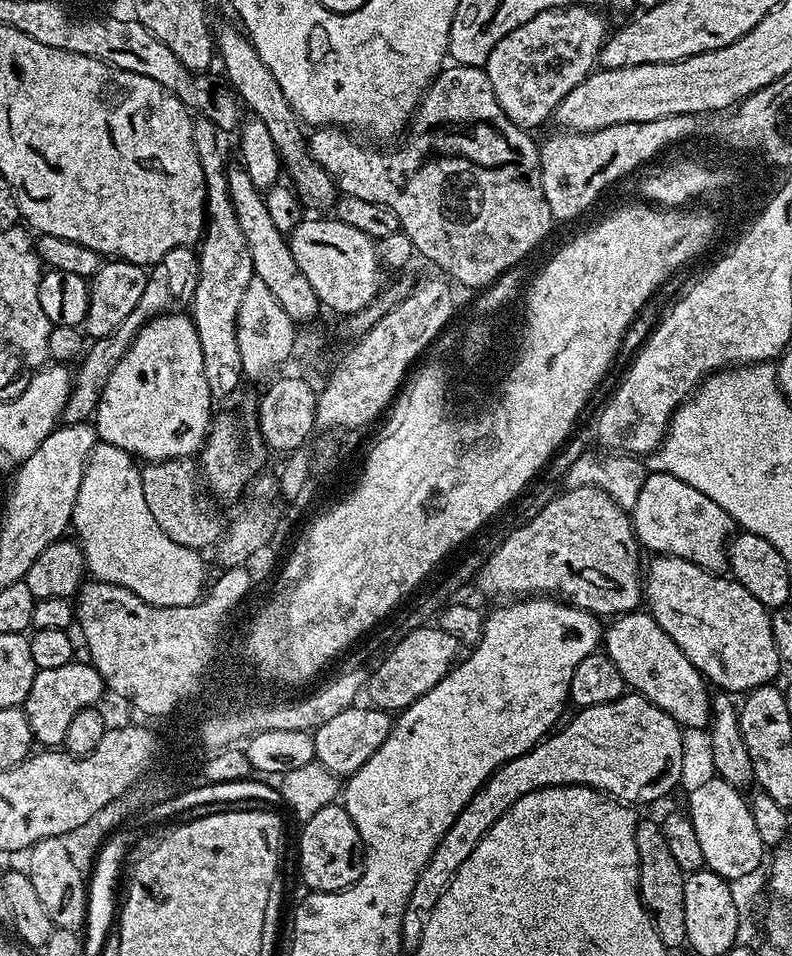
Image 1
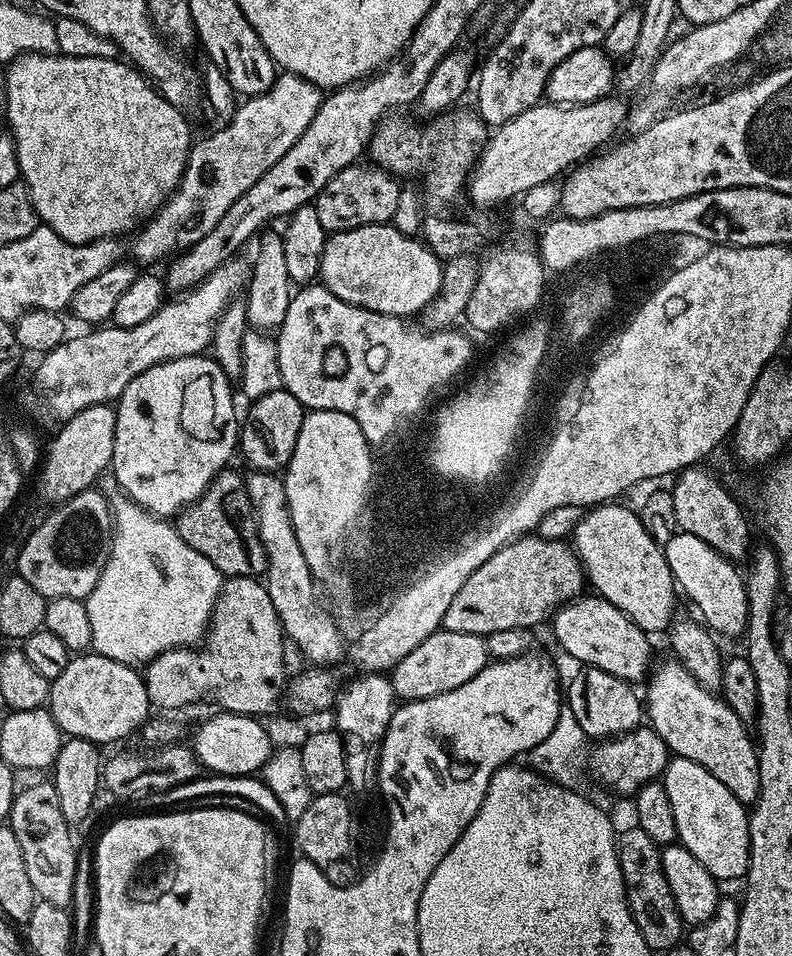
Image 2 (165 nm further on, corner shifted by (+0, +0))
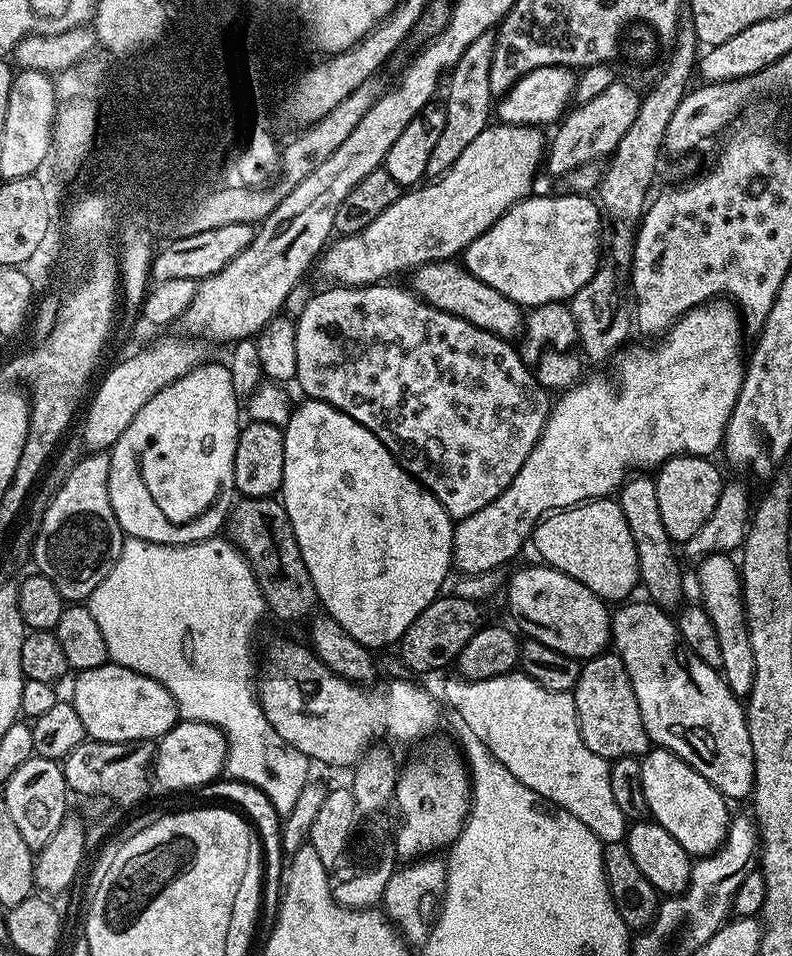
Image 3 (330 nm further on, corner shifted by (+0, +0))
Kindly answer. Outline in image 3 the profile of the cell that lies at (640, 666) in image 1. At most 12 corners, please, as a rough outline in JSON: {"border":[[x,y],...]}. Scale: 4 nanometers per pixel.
{"border":[[547,566],[509,575],[511,623],[576,661],[610,644],[609,605]]}

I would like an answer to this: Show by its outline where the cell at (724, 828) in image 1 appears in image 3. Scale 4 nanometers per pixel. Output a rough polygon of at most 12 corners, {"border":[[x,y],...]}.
{"border":[[653,747],[640,765],[648,816],[693,858],[720,849],[730,804]]}

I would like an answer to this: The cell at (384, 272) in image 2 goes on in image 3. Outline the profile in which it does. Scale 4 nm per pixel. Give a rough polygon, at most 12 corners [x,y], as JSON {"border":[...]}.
{"border":[[463,263],[415,269],[411,291],[430,306],[515,341],[521,305]]}

